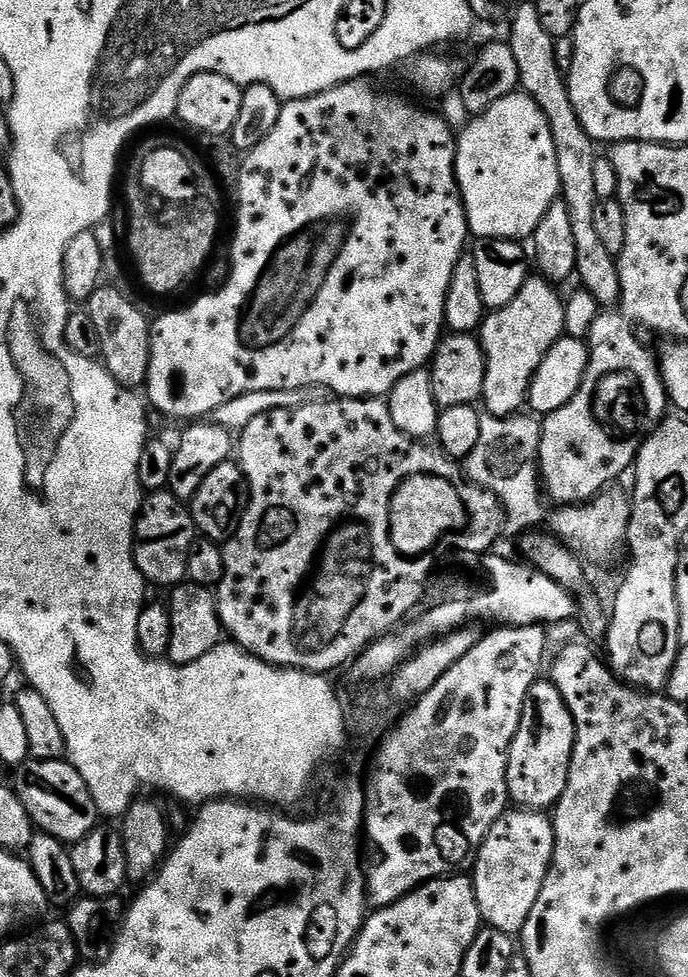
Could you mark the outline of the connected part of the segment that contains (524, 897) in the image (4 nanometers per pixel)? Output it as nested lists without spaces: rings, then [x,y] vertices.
[[[508,810],[498,818],[498,822],[494,822],[494,826],[490,826],[490,834],[486,834],[474,861],[476,901],[480,907],[480,919],[487,927],[509,934],[523,933],[526,918],[530,918],[530,910],[534,910],[534,902],[538,902],[542,882],[546,882],[548,877],[548,867],[552,864],[555,845],[552,816],[544,810]]]

